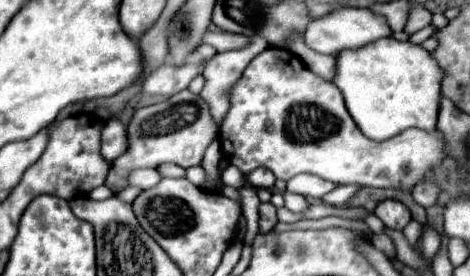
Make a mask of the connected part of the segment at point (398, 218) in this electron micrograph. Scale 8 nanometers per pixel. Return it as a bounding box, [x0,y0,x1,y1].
[375,199,411,229]

